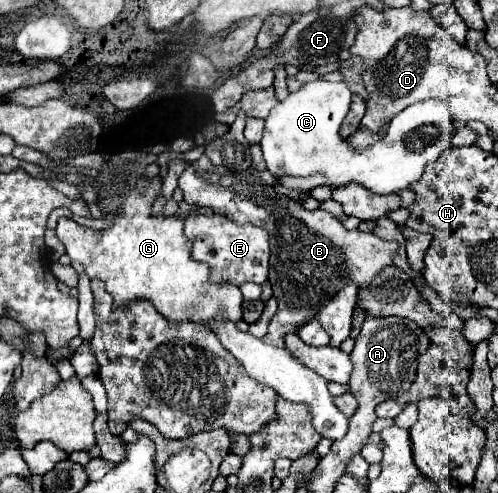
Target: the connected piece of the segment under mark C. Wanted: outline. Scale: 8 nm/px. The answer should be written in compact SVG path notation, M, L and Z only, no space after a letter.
M313 80L303 84L297 92L291 92L285 100L281 100L265 120L263 130L263 158L267 162L267 170L271 174L297 174L297 176L309 176L313 172L323 172L329 182L329 188L345 186L349 182L359 182L371 192L377 194L391 194L399 192L403 188L409 188L409 184L417 182L429 162L435 162L437 156L451 146L451 136L455 134L453 126L453 114L451 110L437 98L429 98L425 102L417 102L403 112L399 112L391 120L391 134L387 134L383 140L375 142L367 150L355 150L349 146L345 138L339 136L339 126L343 118L347 116L351 106L351 90L345 82L325 82L325 80Z

